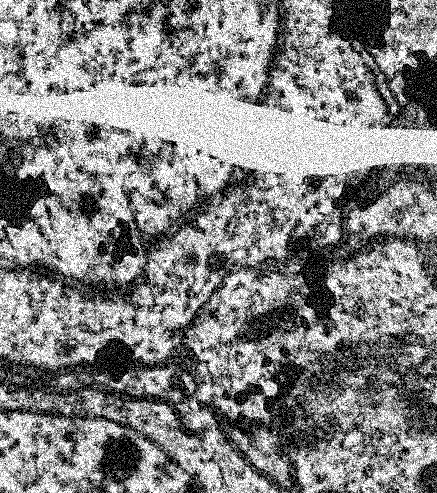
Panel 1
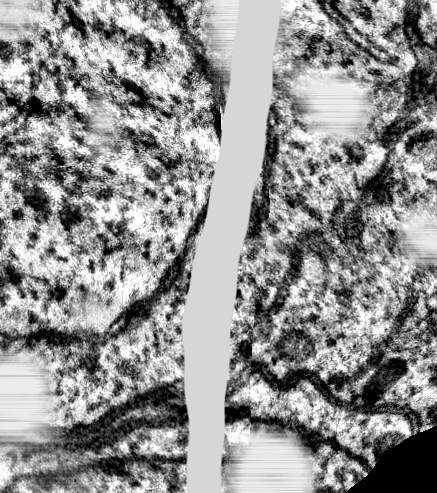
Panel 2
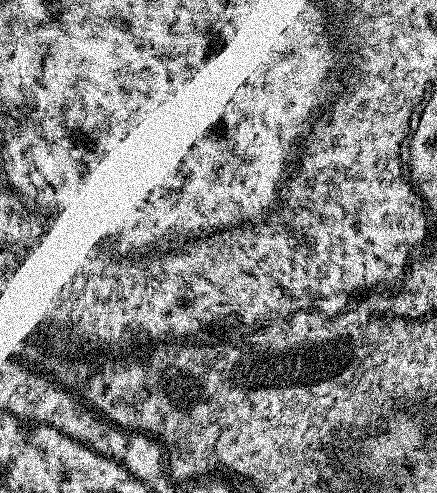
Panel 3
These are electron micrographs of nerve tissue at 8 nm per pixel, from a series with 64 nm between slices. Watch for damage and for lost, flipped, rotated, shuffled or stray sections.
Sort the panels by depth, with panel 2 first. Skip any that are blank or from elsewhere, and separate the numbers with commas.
2, 1, 3

